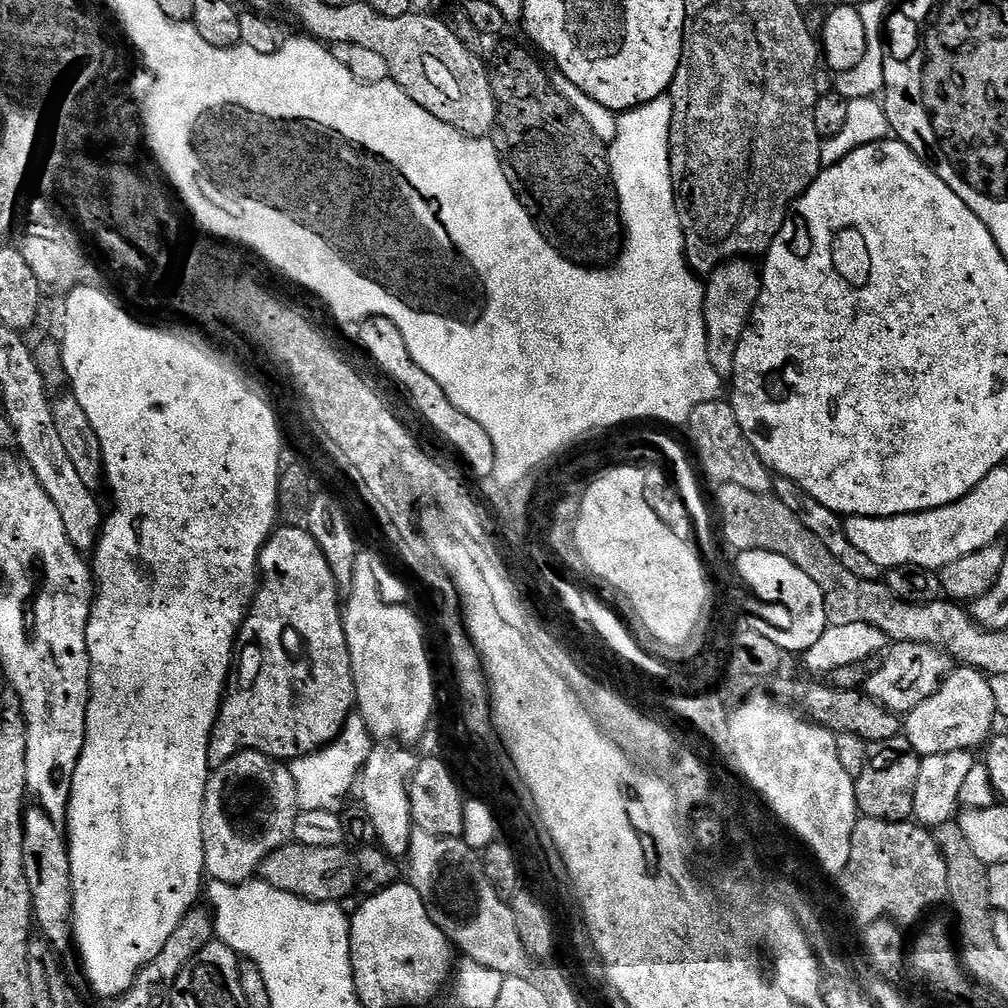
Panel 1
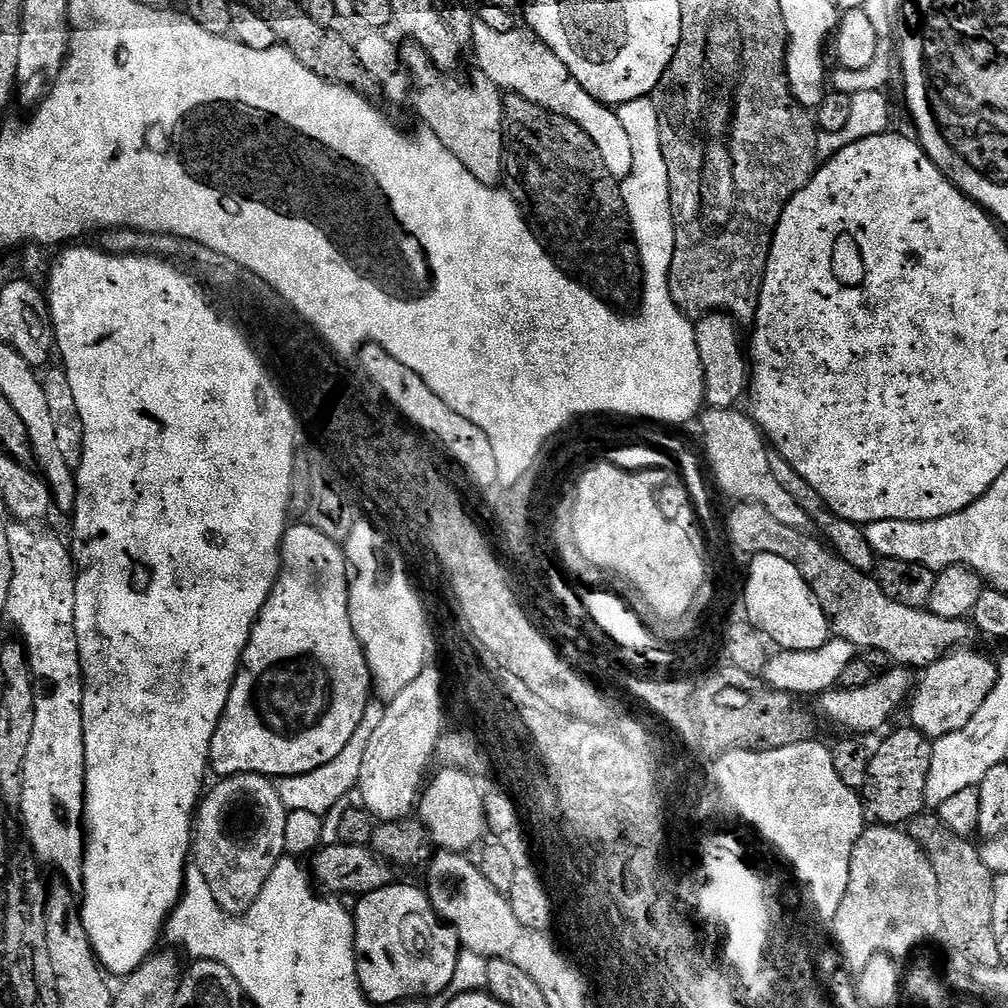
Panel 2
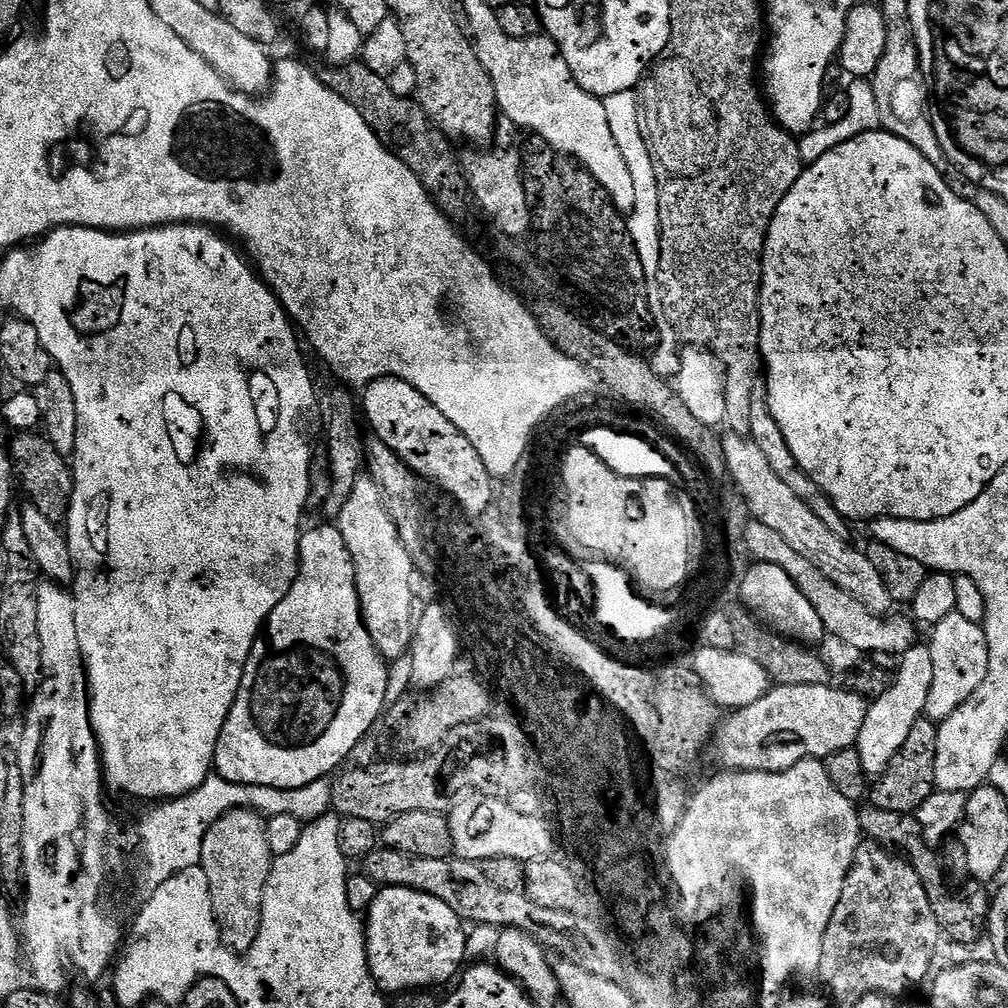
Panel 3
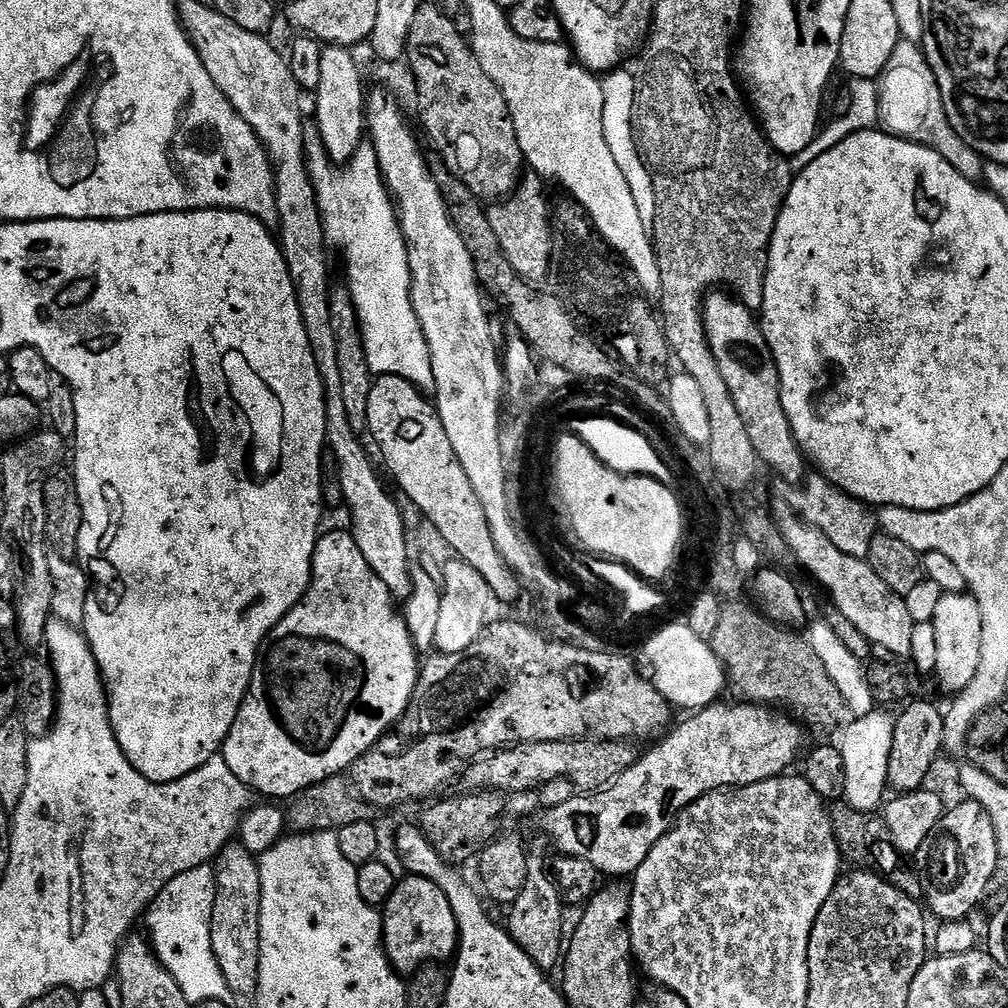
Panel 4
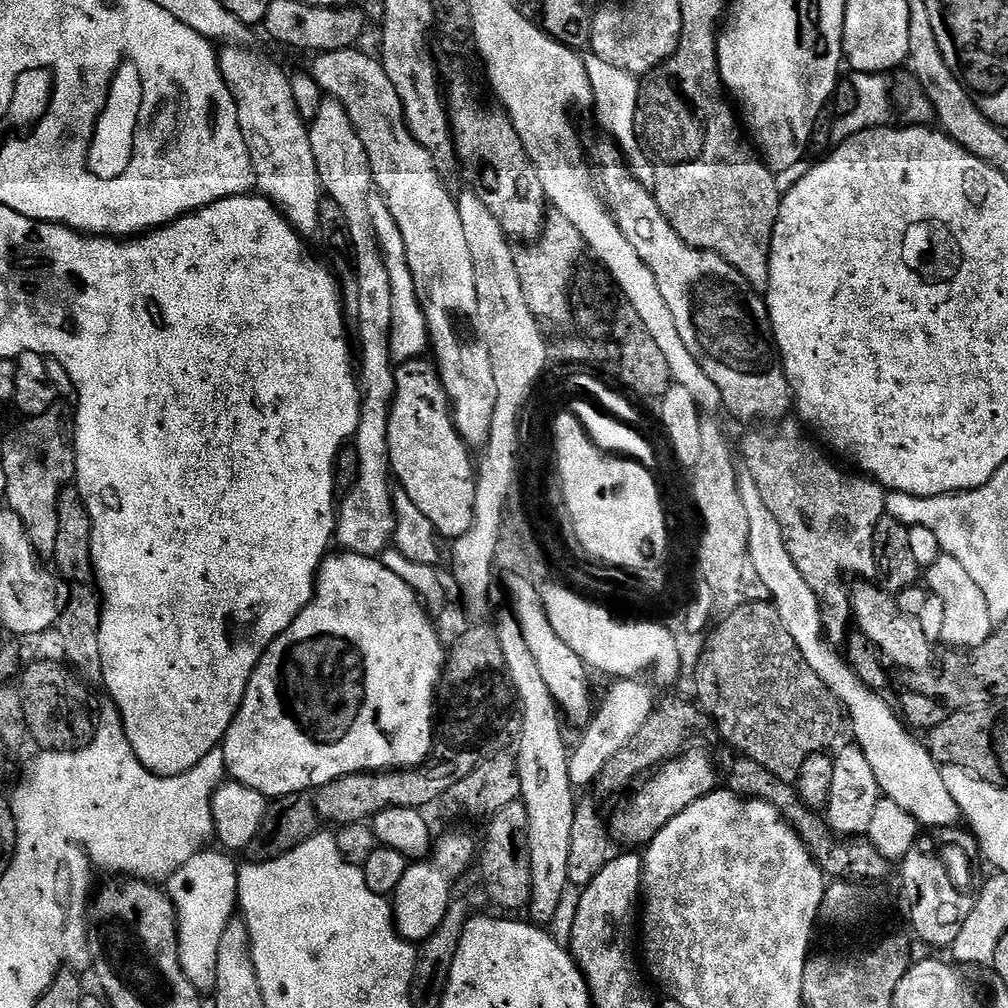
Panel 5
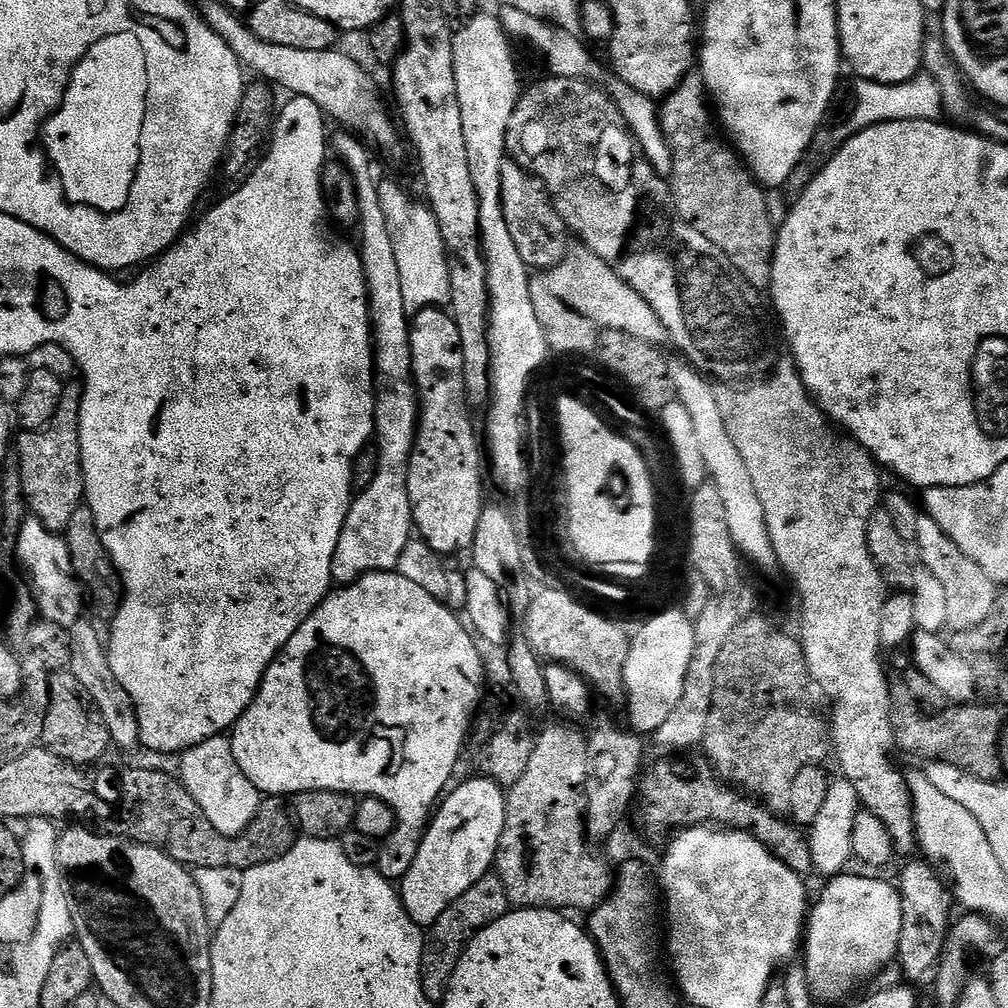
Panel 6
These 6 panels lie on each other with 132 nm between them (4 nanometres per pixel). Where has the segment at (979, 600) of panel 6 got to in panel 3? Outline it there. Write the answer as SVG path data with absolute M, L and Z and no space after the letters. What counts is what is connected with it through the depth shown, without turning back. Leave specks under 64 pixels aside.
M950 615L942 618L931 629L930 647L934 654L934 682L930 685L930 698L926 698L924 716L929 720L945 720L986 678L988 669L988 647L986 634L980 624L970 622L970 618Z

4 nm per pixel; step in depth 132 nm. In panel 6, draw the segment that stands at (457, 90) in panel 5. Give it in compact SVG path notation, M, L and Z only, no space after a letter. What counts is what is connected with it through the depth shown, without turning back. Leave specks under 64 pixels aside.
M515 162L505 163L500 178L506 226L510 226L510 238L514 238L514 246L518 246L518 254L522 254L524 265L529 270L543 270L560 264L570 251L570 233L552 204L548 187Z

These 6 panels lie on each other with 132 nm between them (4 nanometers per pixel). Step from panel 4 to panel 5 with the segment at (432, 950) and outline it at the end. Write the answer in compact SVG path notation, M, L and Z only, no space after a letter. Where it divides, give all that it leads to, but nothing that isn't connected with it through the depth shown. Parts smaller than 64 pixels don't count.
M452 832L449 836L439 837L434 848L436 864L429 862L409 863L406 874L402 874L402 882L398 882L394 893L394 915L396 928L400 935L409 942L423 942L442 926L442 918L446 918L446 910L452 905L452 876L460 876L468 867L478 860L478 840L467 836L464 832Z

